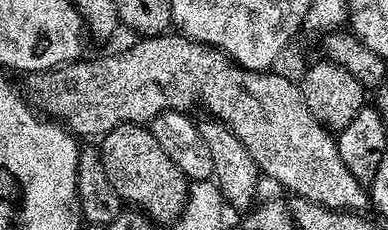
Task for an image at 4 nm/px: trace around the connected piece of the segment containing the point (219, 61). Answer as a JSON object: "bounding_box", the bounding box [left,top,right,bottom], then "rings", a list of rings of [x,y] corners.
{"bounding_box":[22,33,369,211],"rings":[[[164,33],[161,35],[149,35],[140,38],[139,43],[135,43],[132,47],[127,47],[124,51],[119,51],[116,55],[103,55],[100,59],[86,59],[80,57],[73,63],[62,63],[59,67],[50,67],[44,71],[32,71],[26,76],[27,79],[23,83],[22,90],[25,92],[25,98],[36,112],[42,113],[48,120],[58,121],[62,126],[66,127],[72,135],[82,137],[82,135],[96,135],[102,137],[107,135],[117,125],[122,123],[138,123],[140,125],[150,124],[153,117],[157,117],[163,111],[182,111],[190,112],[190,107],[204,107],[207,110],[206,114],[210,118],[217,119],[224,123],[225,126],[237,137],[237,141],[241,141],[241,145],[245,145],[245,149],[249,149],[249,157],[253,157],[253,161],[257,161],[260,172],[264,176],[267,175],[271,179],[276,179],[283,187],[288,187],[292,192],[292,196],[300,199],[308,199],[314,203],[325,205],[334,211],[346,211],[348,209],[363,209],[363,206],[368,206],[369,195],[365,190],[364,184],[359,183],[349,169],[345,169],[345,163],[341,161],[341,153],[336,136],[328,131],[326,127],[317,121],[317,117],[313,117],[313,113],[309,113],[309,105],[305,105],[305,97],[303,96],[300,84],[295,83],[291,79],[286,79],[283,75],[274,75],[274,70],[268,69],[265,71],[254,71],[253,69],[245,69],[241,64],[235,62],[231,56],[220,51],[218,47],[211,47],[207,43],[198,43],[187,36],[178,33]]]}

